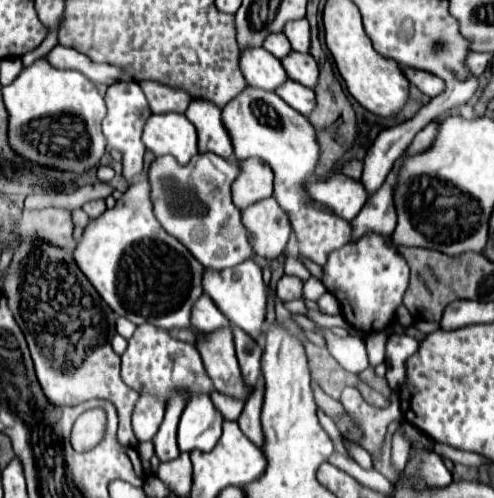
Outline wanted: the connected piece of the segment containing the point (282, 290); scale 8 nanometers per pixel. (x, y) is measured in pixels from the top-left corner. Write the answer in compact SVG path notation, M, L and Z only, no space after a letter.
M283 275L277 283L277 297L281 301L293 301L293 299L301 299L303 295L303 281L297 277L289 277Z

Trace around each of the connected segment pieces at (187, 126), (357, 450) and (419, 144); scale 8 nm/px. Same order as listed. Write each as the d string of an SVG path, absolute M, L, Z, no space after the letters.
M153 113L145 123L143 143L155 155L173 155L179 163L187 163L197 153L195 127L179 113Z
M345 439L345 441L347 441L345 449L347 449L349 457L351 457L353 461L357 461L361 467L371 469L371 467L373 467L373 463L371 463L371 455L369 455L365 449L361 449L361 447L359 447L355 441L351 441L351 439Z
M429 123L423 131L419 131L419 135L413 139L413 143L409 145L409 149L405 151L405 155L421 153L421 151L425 151L427 147L431 147L431 143L433 143L433 139L435 139L435 133L437 133L437 125L435 125L435 123Z

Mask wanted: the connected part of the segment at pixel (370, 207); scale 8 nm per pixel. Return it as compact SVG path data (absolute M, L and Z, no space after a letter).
M401 161L395 163L383 187L367 199L359 215L351 221L351 241L359 239L359 235L367 235L367 231L379 231L379 235L391 235L397 225L397 213L393 207L393 185L399 173Z

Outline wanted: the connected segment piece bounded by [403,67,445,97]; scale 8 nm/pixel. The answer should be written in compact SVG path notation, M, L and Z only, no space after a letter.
M403 67L403 71L405 71L403 75L409 79L409 83L415 85L421 93L425 93L429 97L435 97L445 89L443 79L439 79L433 73L427 73L427 71L421 71L421 69L413 69L413 67Z

